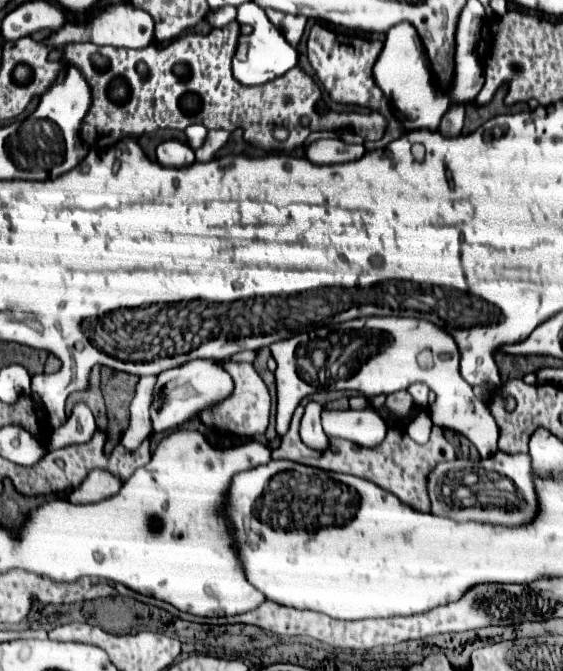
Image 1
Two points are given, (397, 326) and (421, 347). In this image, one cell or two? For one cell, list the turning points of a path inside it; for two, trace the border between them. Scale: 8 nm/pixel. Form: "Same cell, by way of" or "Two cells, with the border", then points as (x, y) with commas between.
Same cell, by way of (410, 340)

